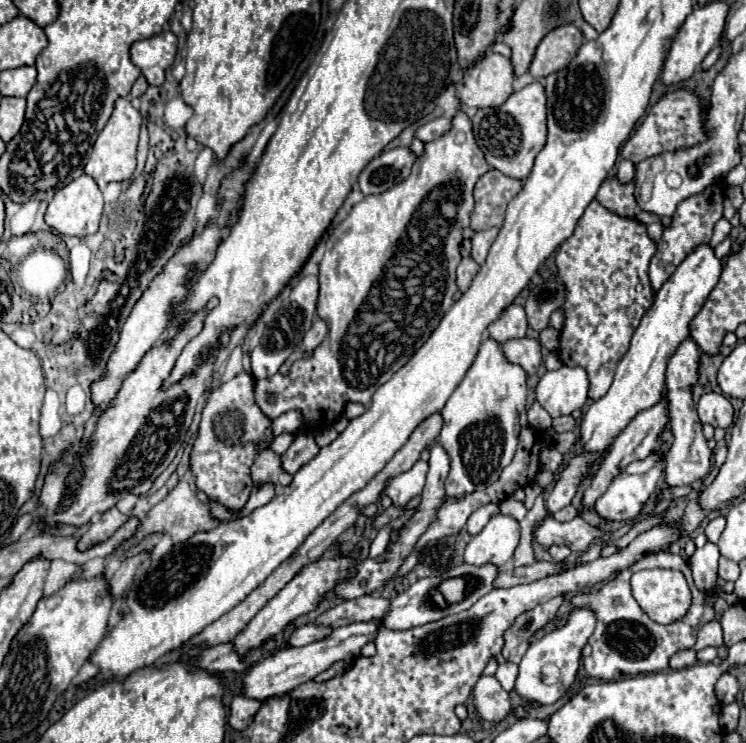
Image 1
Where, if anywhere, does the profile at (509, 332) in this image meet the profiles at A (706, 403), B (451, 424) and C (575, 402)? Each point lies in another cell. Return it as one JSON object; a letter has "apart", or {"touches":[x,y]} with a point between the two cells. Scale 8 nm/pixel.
{"A":"apart","B":{"touches":[494,339]},"C":"apart"}

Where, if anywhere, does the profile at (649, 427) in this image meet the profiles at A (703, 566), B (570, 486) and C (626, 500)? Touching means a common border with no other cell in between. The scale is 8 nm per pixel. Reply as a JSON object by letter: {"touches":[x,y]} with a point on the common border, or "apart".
{"A":"apart","B":{"touches":[635,416]},"C":{"touches":[619,472]}}

